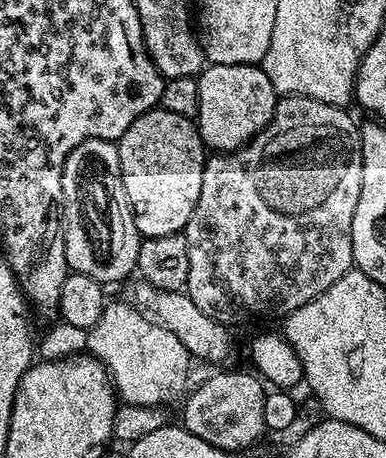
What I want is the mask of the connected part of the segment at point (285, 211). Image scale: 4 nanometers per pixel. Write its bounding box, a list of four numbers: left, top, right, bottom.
[182,96,363,327]

